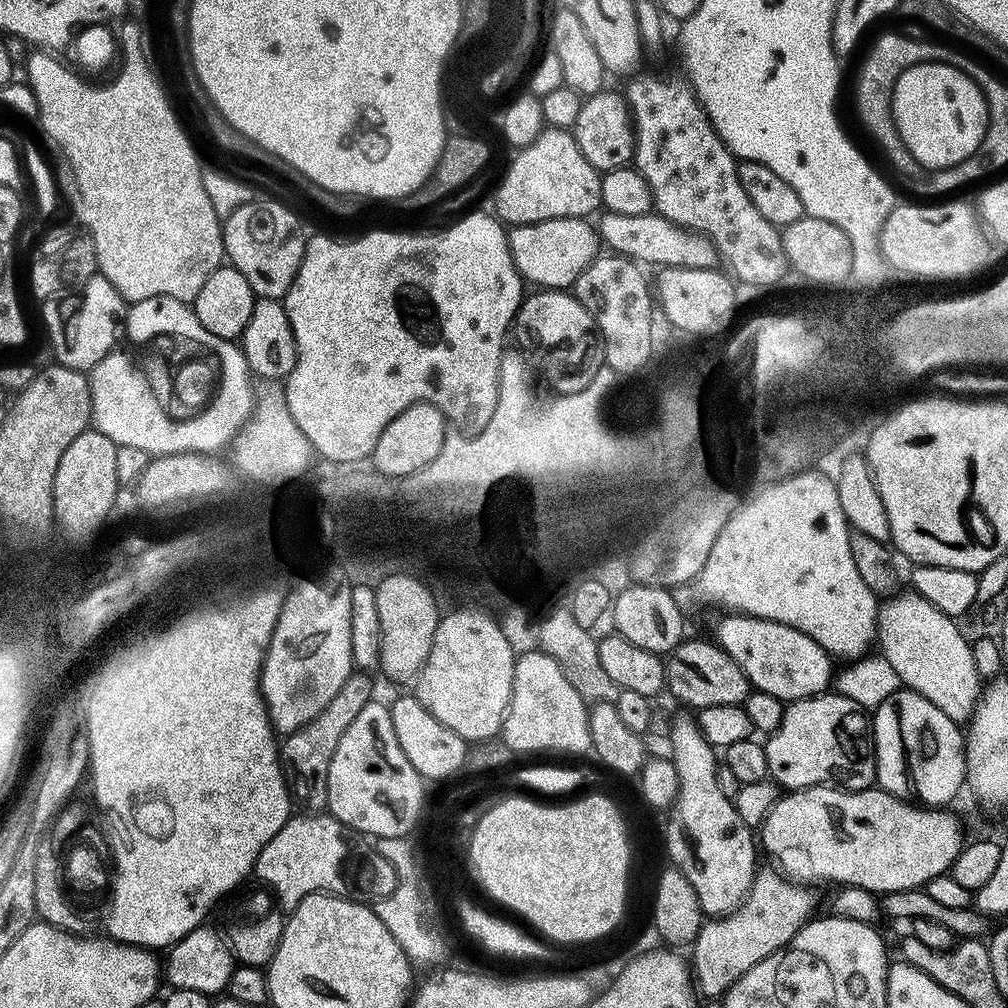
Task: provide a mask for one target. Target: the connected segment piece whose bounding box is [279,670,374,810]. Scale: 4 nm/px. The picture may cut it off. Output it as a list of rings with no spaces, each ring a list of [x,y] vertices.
[[[359,670],[353,671],[351,676],[346,678],[342,690],[330,698],[330,706],[318,714],[306,726],[302,726],[297,732],[287,733],[279,745],[280,768],[284,771],[284,781],[288,784],[289,793],[297,805],[305,804],[308,810],[324,810],[328,807],[328,783],[330,782],[330,762],[334,762],[334,750],[338,750],[338,742],[342,742],[342,734],[350,727],[350,722],[358,718],[358,713],[368,704],[373,703],[372,679],[369,673]]]

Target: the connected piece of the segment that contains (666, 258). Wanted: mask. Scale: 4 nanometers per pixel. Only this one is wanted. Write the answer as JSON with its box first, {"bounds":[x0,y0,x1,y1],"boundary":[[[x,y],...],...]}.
{"bounds":[594,210,718,269],"boundary":[[[655,210],[629,216],[605,211],[603,215],[600,221],[595,221],[594,227],[603,247],[617,256],[626,256],[629,260],[635,260],[644,266],[656,264],[657,269],[717,267],[718,253],[708,237],[670,222]]]}

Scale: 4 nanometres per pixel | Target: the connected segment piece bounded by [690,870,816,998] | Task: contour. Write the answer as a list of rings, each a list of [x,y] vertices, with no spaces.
[[[757,871],[748,896],[726,916],[709,919],[700,925],[700,932],[690,945],[690,967],[696,991],[704,998],[720,998],[758,962],[778,951],[794,938],[803,924],[813,919],[816,896],[807,884],[793,884],[779,871]]]

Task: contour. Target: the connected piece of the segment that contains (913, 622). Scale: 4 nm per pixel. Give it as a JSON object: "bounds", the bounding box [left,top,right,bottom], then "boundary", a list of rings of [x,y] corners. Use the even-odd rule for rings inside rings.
{"bounds":[876,590,982,725],"boundary":[[[915,590],[897,591],[879,605],[876,613],[878,648],[897,671],[905,689],[922,694],[946,718],[963,725],[972,719],[982,693],[982,677],[974,662],[972,644],[960,633],[953,617],[942,614]]]}

